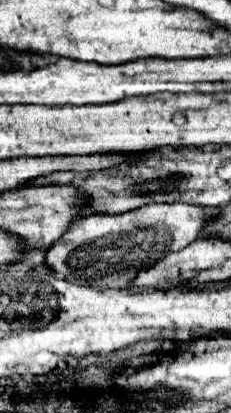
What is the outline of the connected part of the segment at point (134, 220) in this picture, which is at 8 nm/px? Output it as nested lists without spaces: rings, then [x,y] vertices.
[[[188,203],[148,205],[120,215],[82,215],[70,223],[62,239],[46,251],[46,267],[72,283],[90,285],[94,289],[124,287],[142,267],[150,267],[168,253],[192,243],[208,221],[210,213]]]

